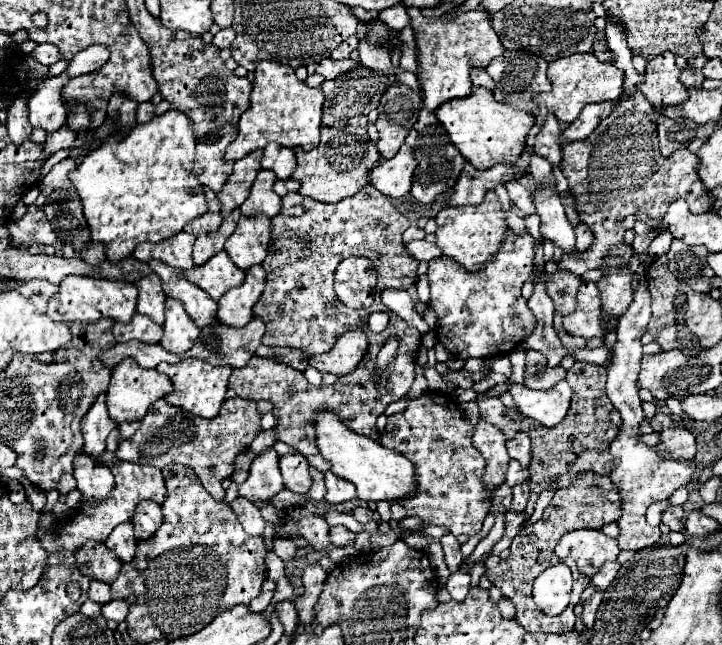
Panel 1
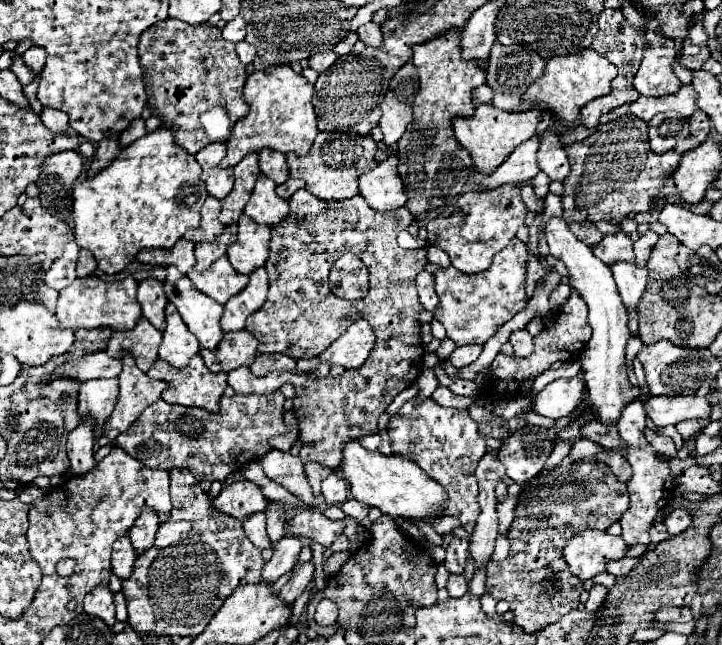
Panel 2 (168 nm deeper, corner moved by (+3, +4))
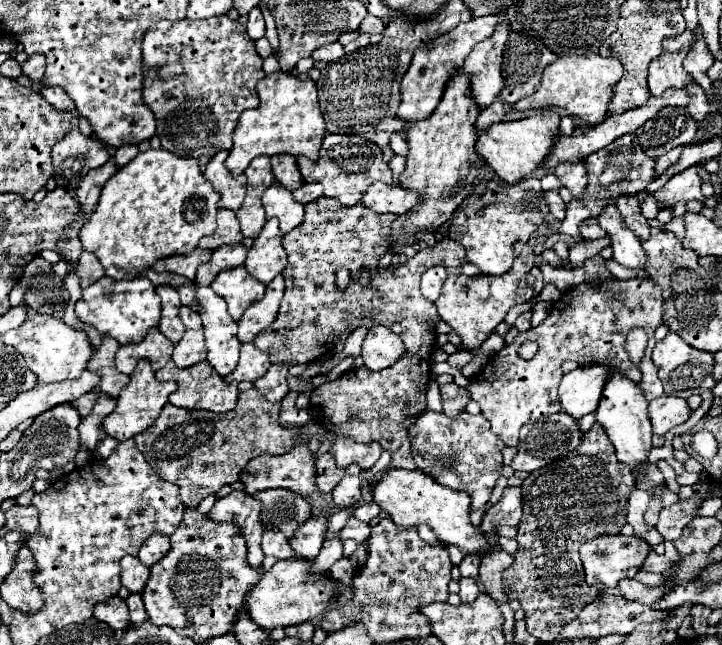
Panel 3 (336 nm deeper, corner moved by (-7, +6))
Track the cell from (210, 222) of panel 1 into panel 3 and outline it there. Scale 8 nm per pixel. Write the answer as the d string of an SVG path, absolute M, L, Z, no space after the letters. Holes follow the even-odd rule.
M220 208L218 210L218 228L212 236L204 236L200 240L200 248L206 248L206 250L216 250L220 246L226 246L226 244L238 244L244 240L242 232L240 232L240 222L236 218L234 212L230 210L224 210Z

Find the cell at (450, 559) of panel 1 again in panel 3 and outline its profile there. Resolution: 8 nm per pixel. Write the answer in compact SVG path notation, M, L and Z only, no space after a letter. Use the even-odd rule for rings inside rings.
M464 556L462 564L458 566L462 576L464 578L478 578L478 568L480 568L480 562L482 562L482 556Z

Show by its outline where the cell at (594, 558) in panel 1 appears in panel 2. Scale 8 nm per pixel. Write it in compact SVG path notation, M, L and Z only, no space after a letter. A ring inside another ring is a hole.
M582 530L568 540L564 548L564 560L574 576L580 580L594 578L604 572L608 560L618 560L628 550L622 536L610 536L602 530Z

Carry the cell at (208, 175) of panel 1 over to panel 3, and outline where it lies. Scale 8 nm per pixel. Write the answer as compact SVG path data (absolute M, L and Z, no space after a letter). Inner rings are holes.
M222 150L220 154L216 154L212 158L212 162L208 164L208 168L204 172L204 178L220 194L218 206L236 212L242 206L244 196L246 196L246 176L242 174L242 176L234 178L230 174L230 170L226 168L226 164L224 164L226 158L228 158L228 152L226 150Z

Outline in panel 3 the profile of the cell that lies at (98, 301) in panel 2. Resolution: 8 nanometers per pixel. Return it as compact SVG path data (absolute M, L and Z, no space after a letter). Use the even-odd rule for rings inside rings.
M108 276L100 278L92 286L84 290L82 300L76 304L76 316L80 322L94 326L100 334L108 334L116 338L122 346L142 342L148 330L158 328L160 324L160 296L154 290L154 284L138 276L134 280L112 280Z

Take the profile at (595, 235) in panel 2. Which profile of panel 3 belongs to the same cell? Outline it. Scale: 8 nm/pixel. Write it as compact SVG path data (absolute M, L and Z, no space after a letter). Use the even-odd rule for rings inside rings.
M596 218L584 220L584 222L580 224L580 234L582 234L584 240L598 240L598 238L604 238L604 236L606 236L604 230L598 226Z

